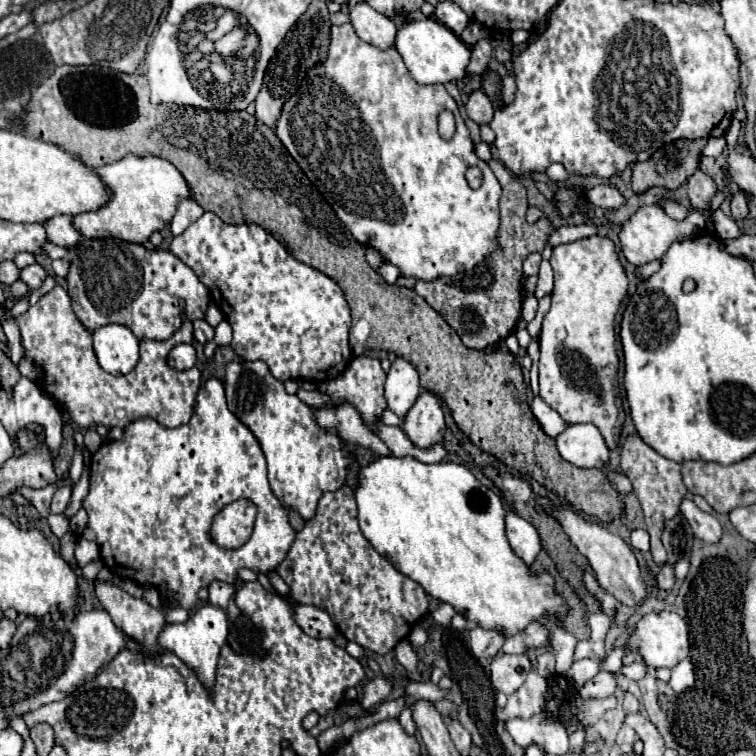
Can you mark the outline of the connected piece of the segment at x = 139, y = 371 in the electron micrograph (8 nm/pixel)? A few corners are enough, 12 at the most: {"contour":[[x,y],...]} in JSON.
{"contour":[[62,286],[16,316],[42,390],[80,428],[166,428],[194,412],[198,368],[166,356],[192,322],[142,340],[128,376],[100,368]]}

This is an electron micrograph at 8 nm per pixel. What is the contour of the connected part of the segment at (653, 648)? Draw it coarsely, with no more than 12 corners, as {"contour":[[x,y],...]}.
{"contour":[[676,612],[646,614],[632,636],[644,662],[674,668],[690,656]]}

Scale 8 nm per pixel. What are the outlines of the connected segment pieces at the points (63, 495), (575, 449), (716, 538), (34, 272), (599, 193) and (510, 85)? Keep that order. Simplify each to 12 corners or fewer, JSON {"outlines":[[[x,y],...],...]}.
{"outlines":[[[60,486],[50,505],[52,514],[62,514],[70,502],[72,488]],[[568,424],[560,456],[580,468],[604,468],[608,446],[594,424]],[[690,498],[680,512],[696,538],[720,542],[722,526],[712,514],[698,510]],[[32,264],[20,272],[30,290],[40,288],[46,270]],[[612,184],[586,190],[588,202],[600,208],[626,204],[622,192]],[[506,76],[502,80],[502,100],[504,104],[514,102],[514,78]]]}

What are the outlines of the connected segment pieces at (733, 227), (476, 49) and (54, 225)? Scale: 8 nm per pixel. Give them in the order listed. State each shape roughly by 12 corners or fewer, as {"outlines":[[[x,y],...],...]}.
{"outlines":[[[720,208],[712,220],[720,239],[741,235],[736,221]],[[488,39],[471,50],[467,73],[482,74],[492,55]],[[70,216],[46,220],[44,230],[52,244],[72,248],[80,234]]]}

